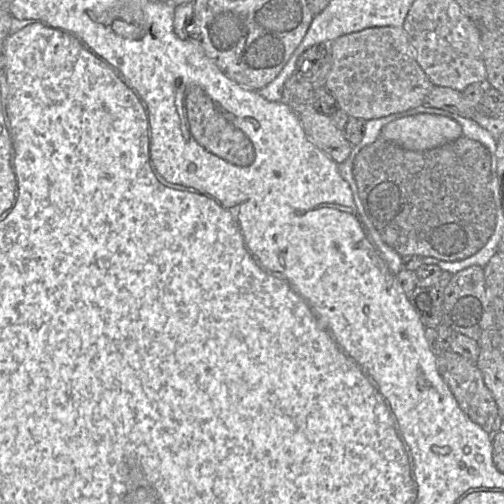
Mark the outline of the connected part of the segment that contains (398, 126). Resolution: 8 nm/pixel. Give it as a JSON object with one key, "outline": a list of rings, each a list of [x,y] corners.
{"outline":[[[417,114],[385,125],[381,137],[412,151],[439,147],[462,136],[455,120],[436,114]]]}

